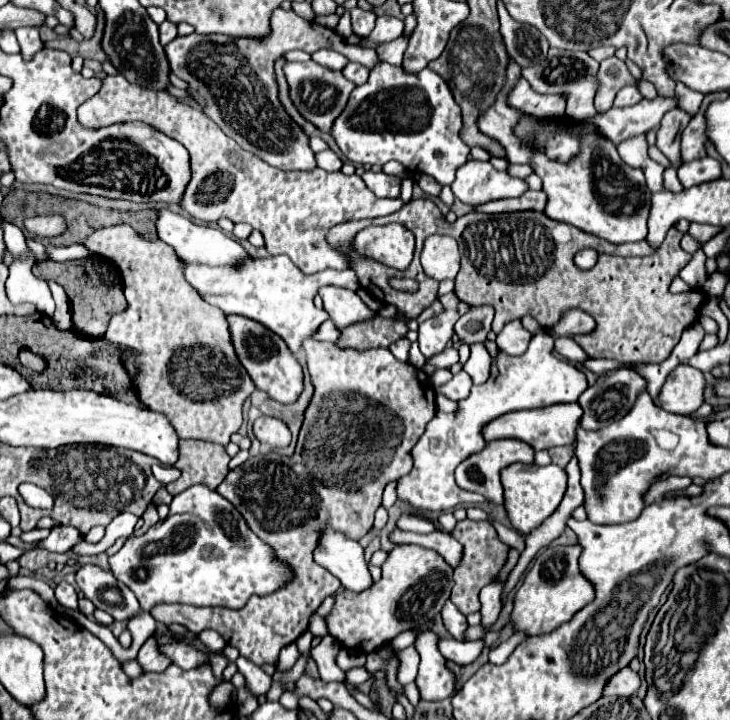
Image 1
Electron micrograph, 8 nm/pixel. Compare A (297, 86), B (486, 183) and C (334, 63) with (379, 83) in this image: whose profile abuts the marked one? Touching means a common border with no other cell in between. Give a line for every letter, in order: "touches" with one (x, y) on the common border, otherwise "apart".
A: touches (342, 110)
B: touches (456, 171)
C: apart

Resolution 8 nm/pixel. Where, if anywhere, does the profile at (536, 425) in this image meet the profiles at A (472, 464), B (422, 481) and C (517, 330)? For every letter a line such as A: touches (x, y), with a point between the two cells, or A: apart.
A: touches (515, 438)
B: touches (521, 409)
C: apart

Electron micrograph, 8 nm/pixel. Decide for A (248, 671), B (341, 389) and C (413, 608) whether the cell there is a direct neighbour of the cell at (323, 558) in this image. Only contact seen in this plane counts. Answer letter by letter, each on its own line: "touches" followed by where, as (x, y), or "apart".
A: apart
B: touches (318, 542)
C: touches (359, 591)

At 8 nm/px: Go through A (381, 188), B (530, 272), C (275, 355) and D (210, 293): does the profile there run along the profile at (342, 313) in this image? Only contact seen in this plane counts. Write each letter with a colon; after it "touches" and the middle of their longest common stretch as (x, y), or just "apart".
A: apart
B: touches (358, 321)
C: apart
D: touches (337, 286)

